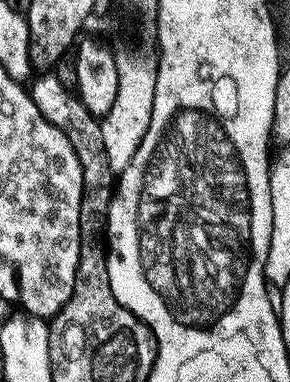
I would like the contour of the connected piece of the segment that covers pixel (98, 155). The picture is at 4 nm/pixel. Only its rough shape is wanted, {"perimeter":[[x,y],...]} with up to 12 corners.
{"perimeter":[[54,74],[29,84],[37,110],[69,138],[84,194],[115,197],[102,123]]}

